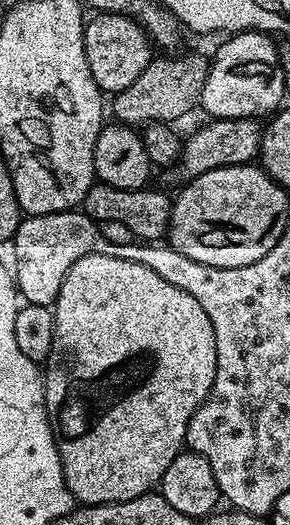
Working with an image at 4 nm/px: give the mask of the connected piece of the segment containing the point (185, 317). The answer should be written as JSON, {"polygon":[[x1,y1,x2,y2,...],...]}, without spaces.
{"polygon":[[96,253,77,259,77,263,69,267,61,283,61,291,55,300,53,312,53,347,42,370,43,394,48,410,53,411,55,440,61,455,65,483,72,498,85,505,104,505,114,501,137,499,139,495,152,492,160,484,169,463,172,463,179,453,184,452,189,419,193,419,193,415,209,395,213,379,217,375,217,339,213,335,213,323,209,323,209,315,205,315,201,303,197,303,197,299,193,299,189,291,181,291,181,287,173,287,173,283,167,282,158,268,150,269,142,263,129,263,129,259,113,259,113,255]]}

